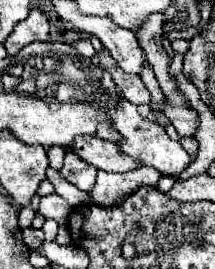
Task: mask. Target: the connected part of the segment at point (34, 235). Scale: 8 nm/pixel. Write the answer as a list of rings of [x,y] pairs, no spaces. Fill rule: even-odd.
[[[26,228],[26,230],[22,230],[22,240],[30,250],[38,250],[44,244],[44,232],[34,230],[34,228]]]

